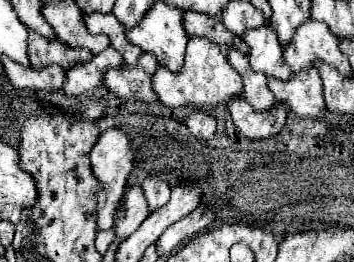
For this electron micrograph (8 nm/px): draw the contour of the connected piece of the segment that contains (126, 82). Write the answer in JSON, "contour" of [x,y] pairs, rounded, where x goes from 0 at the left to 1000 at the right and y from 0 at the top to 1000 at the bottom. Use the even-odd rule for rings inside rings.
{"contour":[[[401,202],[384,256],[339,248],[333,263],[305,263],[294,279],[294,332],[333,370],[390,378],[390,385],[446,385],[429,324],[429,271],[446,263],[446,225],[429,202]]]}

